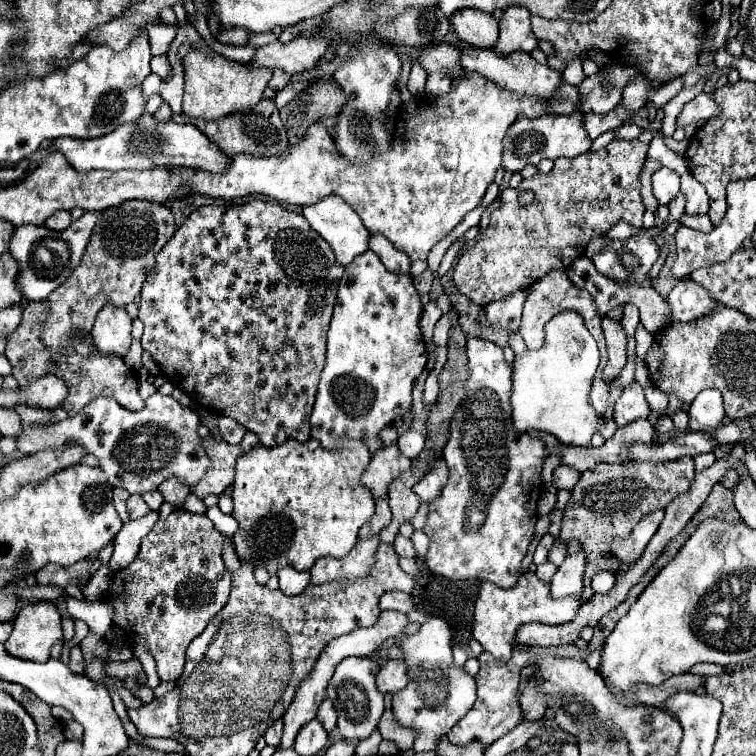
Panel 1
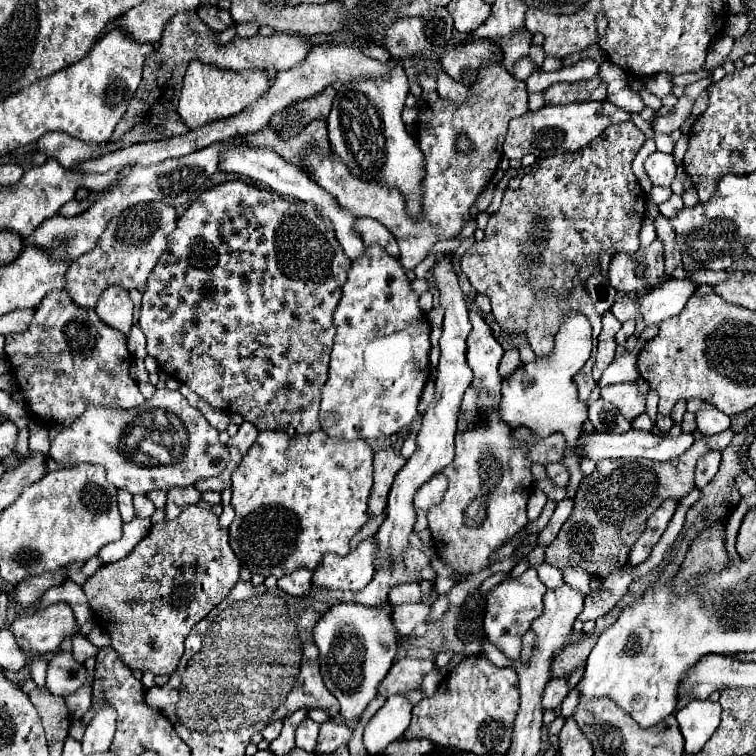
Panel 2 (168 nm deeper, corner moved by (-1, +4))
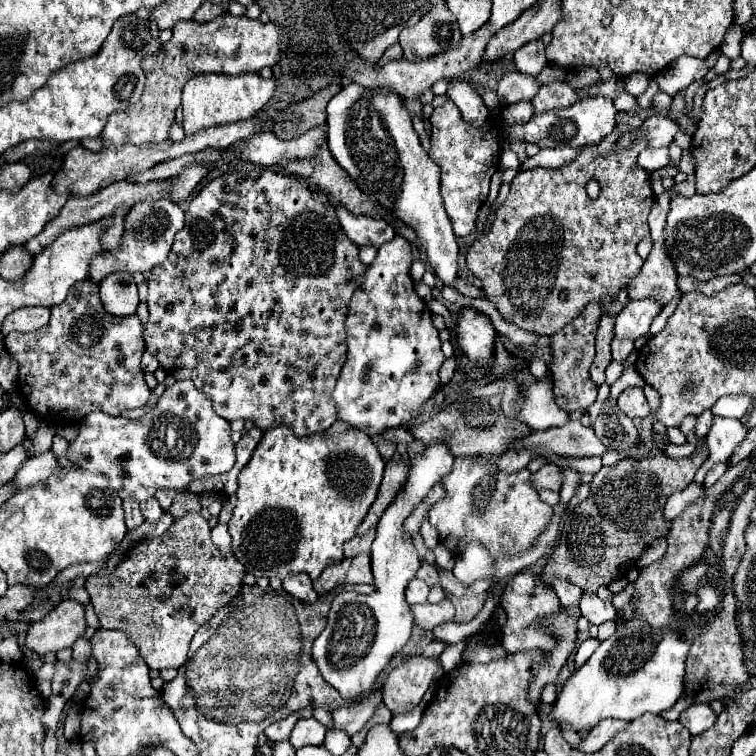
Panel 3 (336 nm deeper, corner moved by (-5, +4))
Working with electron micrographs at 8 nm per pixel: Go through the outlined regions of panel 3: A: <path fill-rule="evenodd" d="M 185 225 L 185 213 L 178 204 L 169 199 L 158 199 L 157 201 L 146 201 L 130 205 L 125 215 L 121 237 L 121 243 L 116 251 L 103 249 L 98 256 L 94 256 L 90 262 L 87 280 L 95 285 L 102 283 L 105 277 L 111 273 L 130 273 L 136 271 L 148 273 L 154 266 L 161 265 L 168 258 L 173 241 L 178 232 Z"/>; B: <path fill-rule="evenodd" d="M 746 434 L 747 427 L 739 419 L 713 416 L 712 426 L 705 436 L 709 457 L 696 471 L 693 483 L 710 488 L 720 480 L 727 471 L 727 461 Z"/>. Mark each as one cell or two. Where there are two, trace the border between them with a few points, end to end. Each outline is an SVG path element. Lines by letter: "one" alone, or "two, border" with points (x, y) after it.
A: one
B: two, border (726, 463), (715, 463), (705, 473), (703, 485)

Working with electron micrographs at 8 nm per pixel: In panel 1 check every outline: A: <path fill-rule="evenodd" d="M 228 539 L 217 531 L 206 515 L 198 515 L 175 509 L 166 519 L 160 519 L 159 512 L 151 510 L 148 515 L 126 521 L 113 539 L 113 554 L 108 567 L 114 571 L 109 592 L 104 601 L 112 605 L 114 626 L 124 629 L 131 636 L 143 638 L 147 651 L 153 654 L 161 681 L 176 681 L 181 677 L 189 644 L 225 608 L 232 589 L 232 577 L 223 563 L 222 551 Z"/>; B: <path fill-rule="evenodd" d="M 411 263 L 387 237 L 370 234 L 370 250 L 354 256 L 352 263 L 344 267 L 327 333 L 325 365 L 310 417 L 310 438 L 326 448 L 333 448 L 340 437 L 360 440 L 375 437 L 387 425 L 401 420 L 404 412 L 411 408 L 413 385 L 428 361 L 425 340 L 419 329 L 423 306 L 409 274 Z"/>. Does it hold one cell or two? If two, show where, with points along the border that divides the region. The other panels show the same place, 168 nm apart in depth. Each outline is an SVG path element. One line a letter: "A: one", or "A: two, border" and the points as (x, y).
A: two, border (159, 517), (140, 541), (134, 559), (126, 567), (114, 572)
B: two, border (370, 250), (376, 254), (381, 263), (391, 272), (408, 274)

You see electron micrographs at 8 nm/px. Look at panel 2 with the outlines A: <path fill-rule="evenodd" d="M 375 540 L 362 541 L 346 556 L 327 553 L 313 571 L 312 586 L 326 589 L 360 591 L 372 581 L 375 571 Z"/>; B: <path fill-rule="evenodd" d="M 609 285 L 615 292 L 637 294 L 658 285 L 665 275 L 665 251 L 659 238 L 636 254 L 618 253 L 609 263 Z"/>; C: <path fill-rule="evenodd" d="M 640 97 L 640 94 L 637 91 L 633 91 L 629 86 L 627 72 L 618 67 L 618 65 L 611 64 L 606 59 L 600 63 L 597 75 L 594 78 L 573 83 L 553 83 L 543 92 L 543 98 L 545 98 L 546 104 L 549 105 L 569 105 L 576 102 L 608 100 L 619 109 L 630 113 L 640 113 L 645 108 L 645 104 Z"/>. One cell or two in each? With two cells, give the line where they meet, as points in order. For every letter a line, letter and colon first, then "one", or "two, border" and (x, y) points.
A: one
B: one
C: two, border (598, 73), (605, 84), (607, 99)

